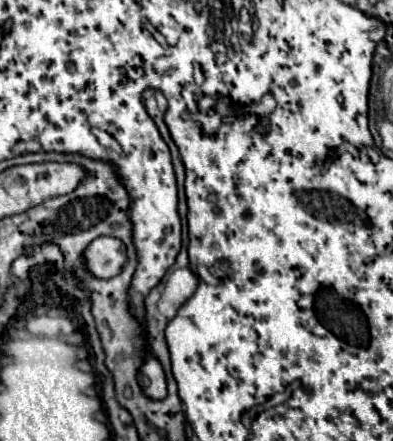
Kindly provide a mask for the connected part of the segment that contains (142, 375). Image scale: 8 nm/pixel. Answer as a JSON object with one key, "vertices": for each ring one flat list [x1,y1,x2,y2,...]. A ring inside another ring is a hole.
{"vertices":[[151,355,147,363,139,369,139,383,143,387,143,395,149,399,165,399,167,397,167,385,165,385,165,373,161,363]]}

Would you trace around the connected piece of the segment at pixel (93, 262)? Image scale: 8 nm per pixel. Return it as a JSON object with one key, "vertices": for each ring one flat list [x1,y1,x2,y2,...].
{"vertices":[[97,237,83,251,83,267,97,279,119,275,125,261,125,247,115,237]]}

